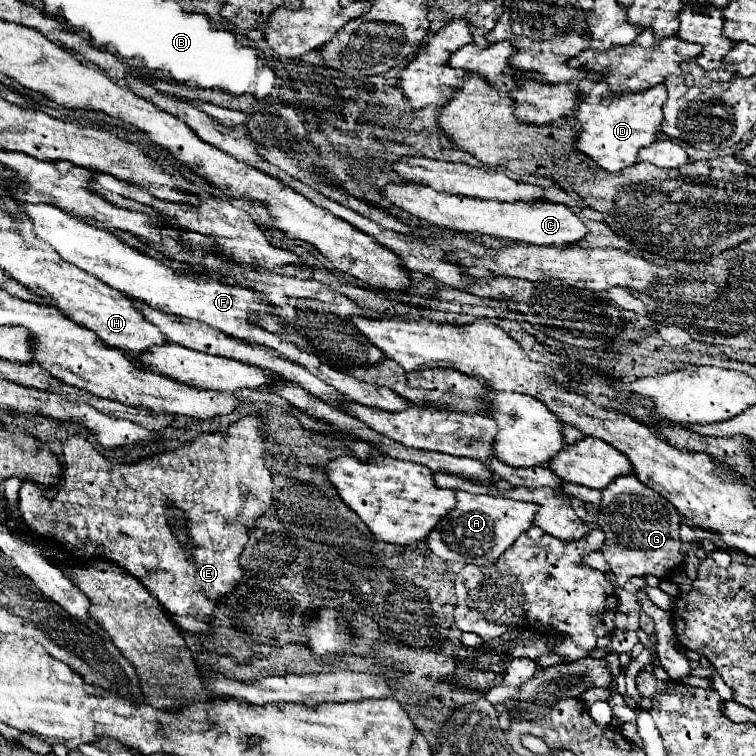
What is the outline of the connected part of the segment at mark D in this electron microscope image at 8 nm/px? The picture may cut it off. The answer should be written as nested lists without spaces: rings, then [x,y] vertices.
[[[603,76],[593,86],[591,94],[585,96],[577,108],[577,120],[581,128],[575,146],[583,154],[593,158],[607,172],[617,172],[635,164],[639,150],[643,146],[649,146],[661,136],[661,120],[663,120],[661,108],[665,100],[667,100],[667,86],[663,84],[647,88],[643,92],[613,94],[607,76]]]

